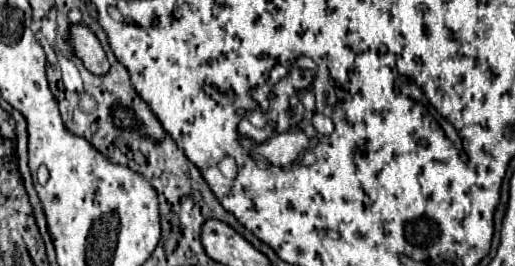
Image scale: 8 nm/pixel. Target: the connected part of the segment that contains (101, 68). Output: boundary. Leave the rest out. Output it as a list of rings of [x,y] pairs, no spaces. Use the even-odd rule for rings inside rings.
[[[81,24],[71,26],[71,44],[75,54],[83,60],[83,66],[93,74],[107,74],[109,72],[109,60],[105,56],[105,50],[101,48],[97,36]]]

